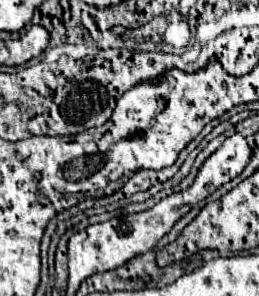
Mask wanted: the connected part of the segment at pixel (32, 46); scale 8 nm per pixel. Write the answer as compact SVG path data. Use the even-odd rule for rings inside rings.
M32 25L18 41L20 41L20 45L24 45L24 61L20 61L20 63L26 63L32 57L38 57L46 49L48 31L42 25Z

